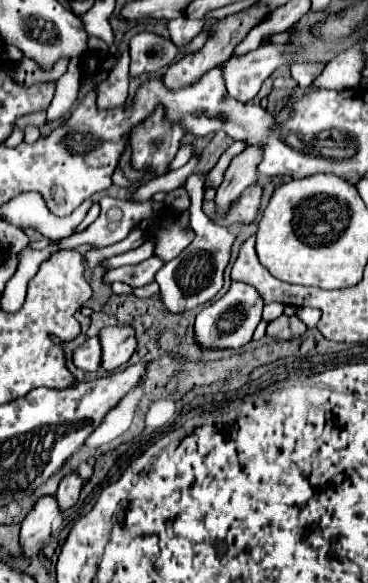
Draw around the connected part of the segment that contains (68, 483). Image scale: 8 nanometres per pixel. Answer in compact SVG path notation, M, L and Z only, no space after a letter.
M71 473L71 475L67 475L67 477L61 481L59 491L57 491L57 495L55 495L61 513L67 511L67 509L71 509L71 507L77 503L77 499L79 499L79 491L81 491L81 485L83 485L83 481L79 479L77 473Z

